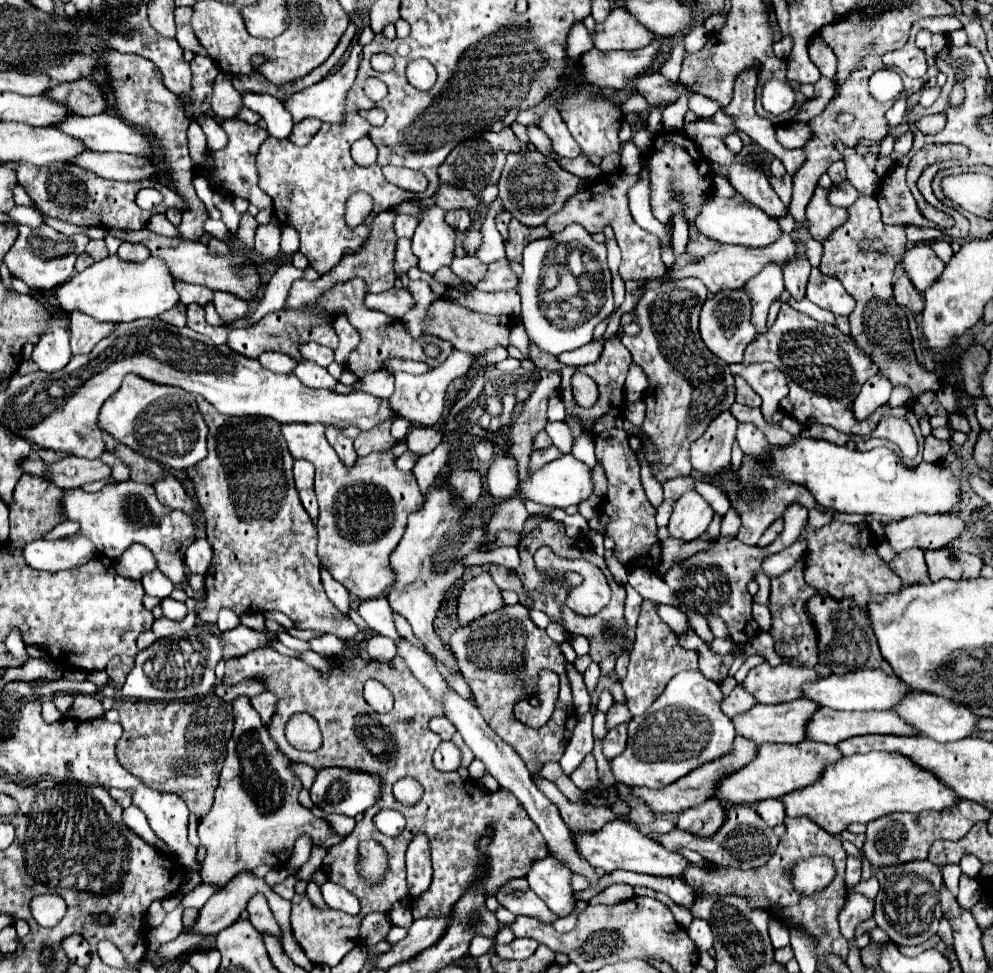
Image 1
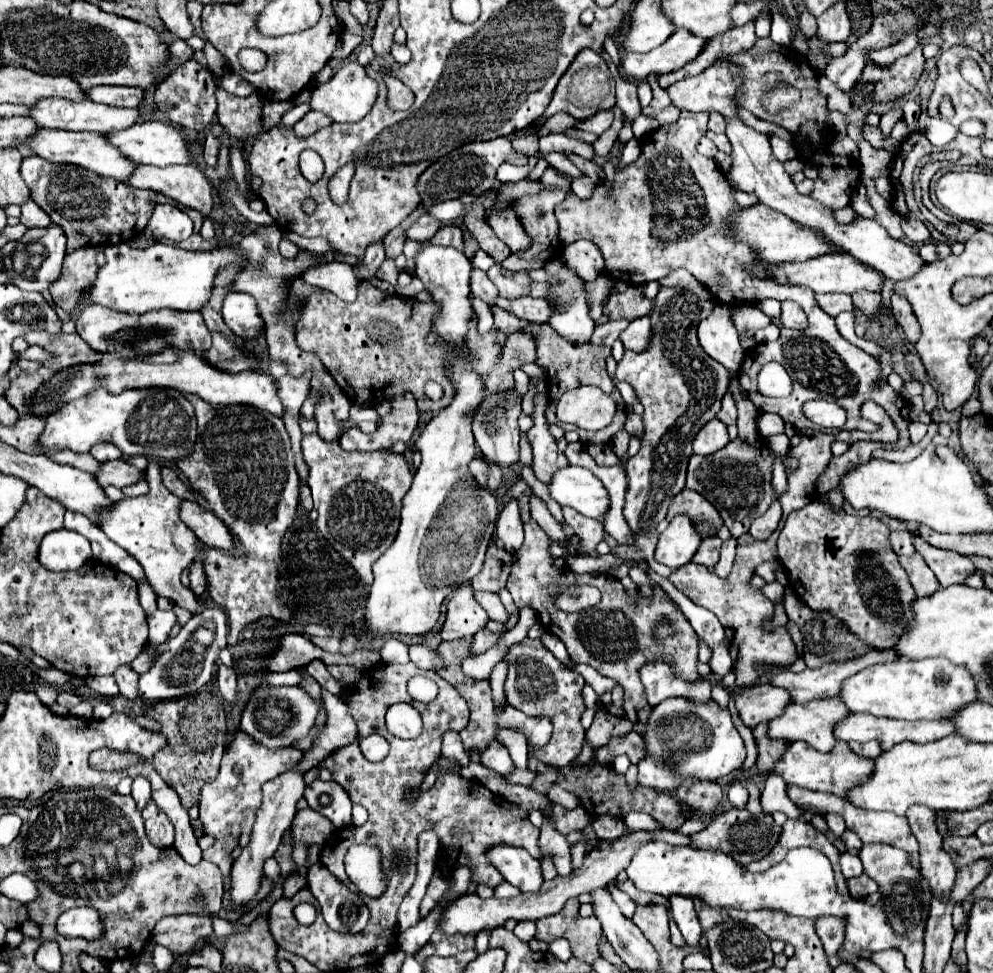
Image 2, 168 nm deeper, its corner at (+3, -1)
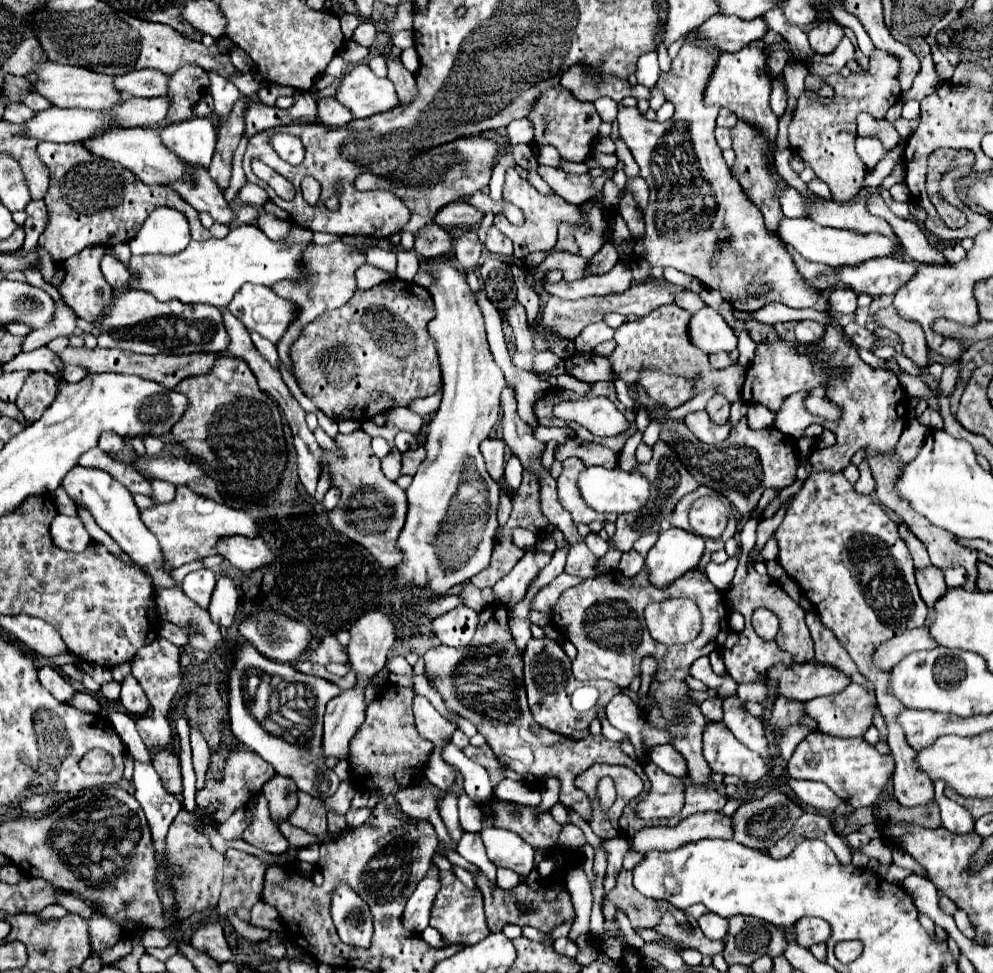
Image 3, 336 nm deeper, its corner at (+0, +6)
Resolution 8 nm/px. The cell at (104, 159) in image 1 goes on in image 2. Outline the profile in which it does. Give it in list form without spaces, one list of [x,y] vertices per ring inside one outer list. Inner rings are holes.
[[[137,164],[135,172],[131,174],[129,182],[135,188],[147,188],[147,190],[155,190],[161,192],[169,198],[173,198],[175,202],[199,210],[201,214],[209,216],[215,204],[215,192],[213,192],[213,184],[207,180],[207,176],[203,174],[203,170],[195,164],[187,164],[187,166],[165,166],[165,168],[157,168],[157,166],[145,166],[145,164]]]

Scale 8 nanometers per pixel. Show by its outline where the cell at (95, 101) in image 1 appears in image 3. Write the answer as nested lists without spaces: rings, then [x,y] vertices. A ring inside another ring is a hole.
[[[132,71],[114,79],[114,87],[124,97],[160,97],[166,95],[166,85],[168,75],[160,75],[160,71]]]

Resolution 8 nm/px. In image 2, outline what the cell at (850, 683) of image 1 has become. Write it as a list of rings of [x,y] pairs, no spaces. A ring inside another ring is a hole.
[[[947,658],[897,660],[871,666],[843,682],[841,698],[851,712],[869,712],[899,720],[945,720],[959,708],[977,702],[977,686],[965,666],[957,666]]]

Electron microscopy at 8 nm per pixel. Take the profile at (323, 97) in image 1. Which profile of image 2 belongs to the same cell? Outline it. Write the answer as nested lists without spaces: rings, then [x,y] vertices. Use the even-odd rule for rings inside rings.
[[[345,62],[341,70],[333,74],[327,84],[319,84],[311,96],[311,108],[325,112],[333,118],[333,122],[359,122],[369,114],[373,104],[377,102],[377,82],[367,76],[365,68],[359,62]]]

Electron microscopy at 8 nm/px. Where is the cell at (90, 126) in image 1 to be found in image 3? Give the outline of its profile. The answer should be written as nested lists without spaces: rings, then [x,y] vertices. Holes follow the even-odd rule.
[[[196,117],[182,123],[168,123],[158,129],[162,143],[182,161],[194,165],[210,165],[216,147],[216,125],[208,117]]]

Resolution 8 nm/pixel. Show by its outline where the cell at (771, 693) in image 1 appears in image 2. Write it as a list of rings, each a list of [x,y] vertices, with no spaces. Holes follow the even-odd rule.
[[[873,648],[873,650],[869,650],[869,654],[863,654],[861,658],[851,658],[849,662],[831,662],[829,666],[819,666],[819,668],[805,668],[801,674],[795,674],[791,670],[777,672],[777,674],[771,676],[771,684],[785,688],[793,696],[793,702],[805,704],[805,702],[811,702],[815,698],[833,698],[833,696],[839,696],[841,682],[845,678],[851,678],[855,672],[861,672],[861,670],[865,670],[869,666],[883,664],[883,662],[895,662],[895,660],[899,660],[899,654],[895,650]]]

